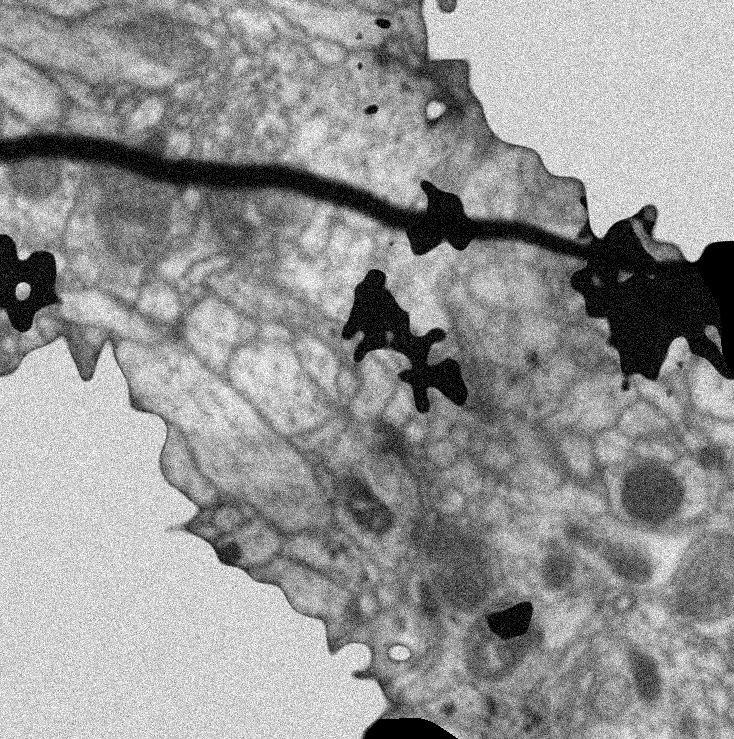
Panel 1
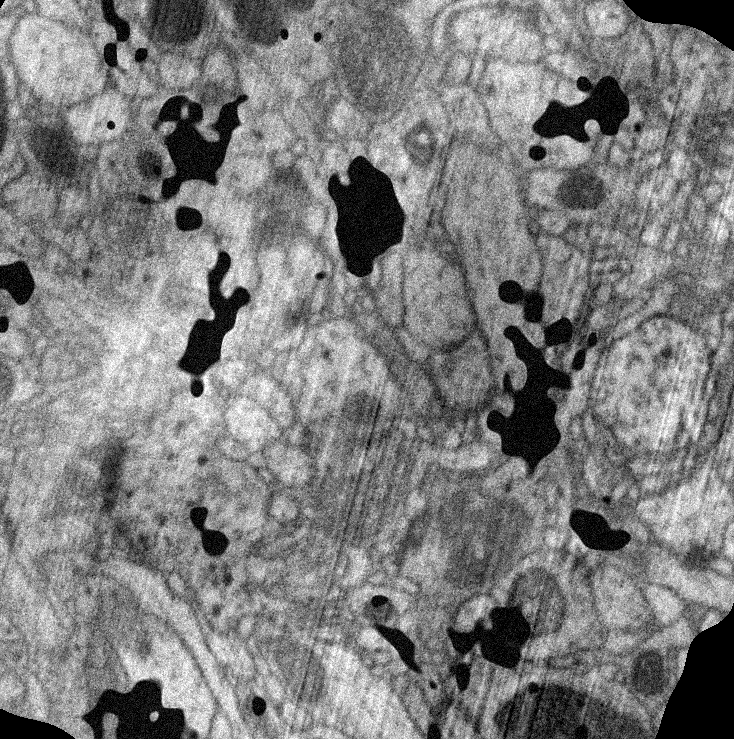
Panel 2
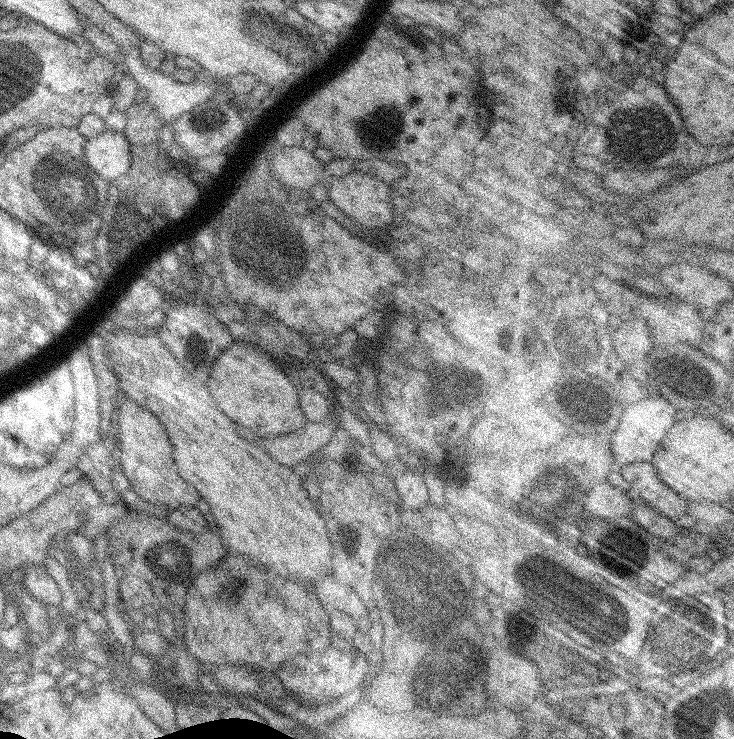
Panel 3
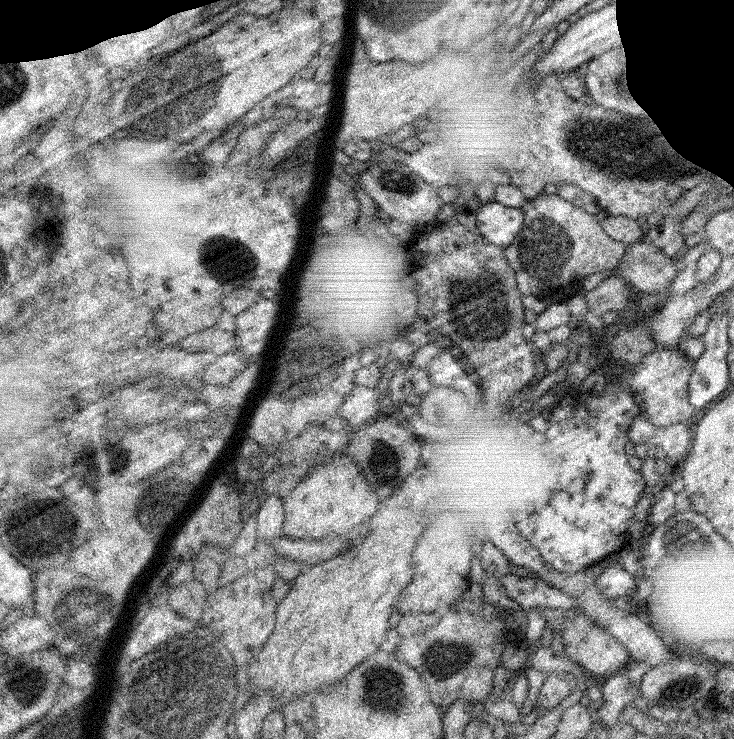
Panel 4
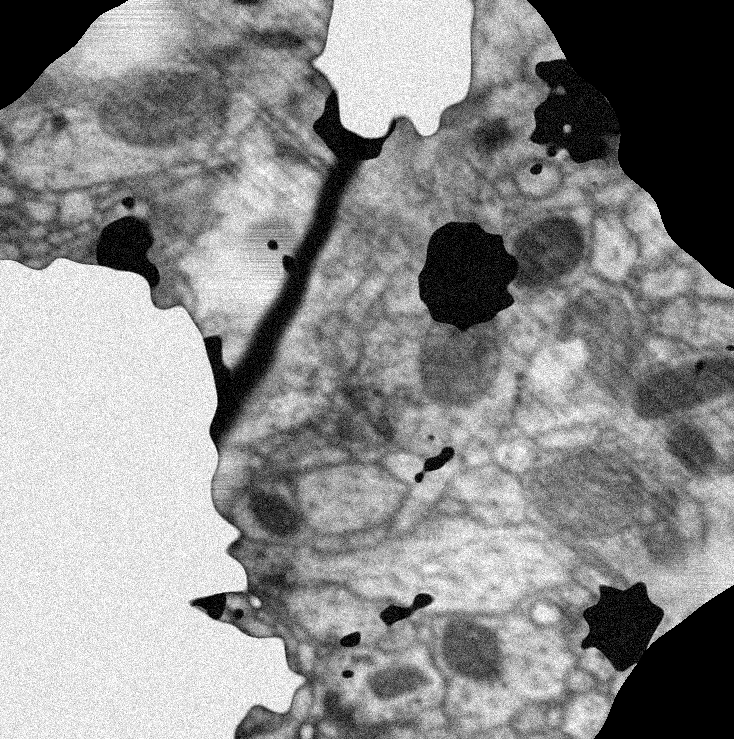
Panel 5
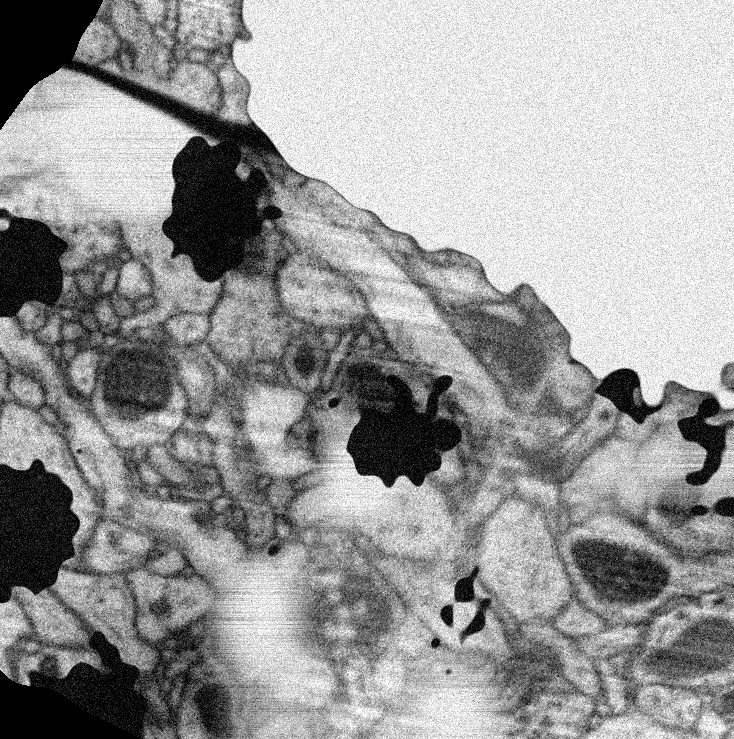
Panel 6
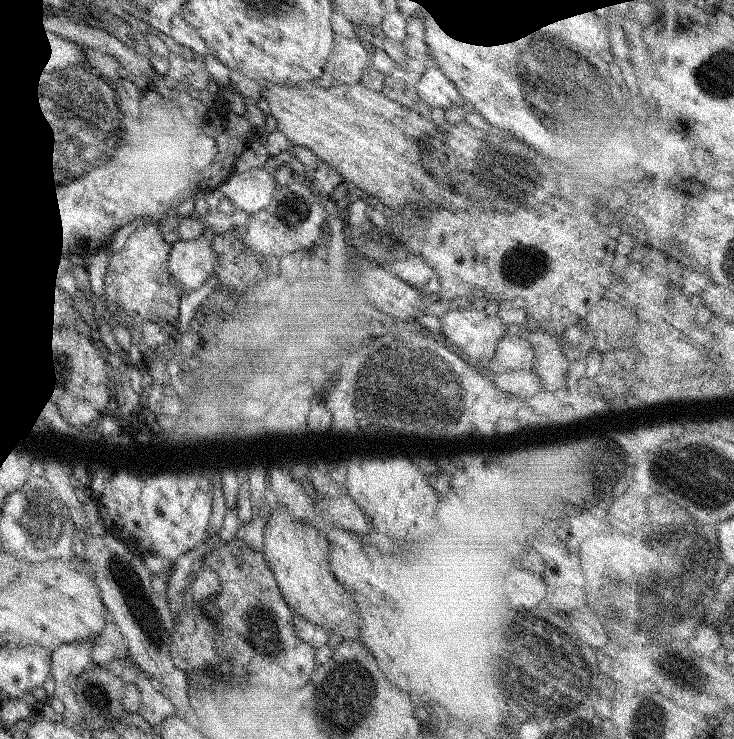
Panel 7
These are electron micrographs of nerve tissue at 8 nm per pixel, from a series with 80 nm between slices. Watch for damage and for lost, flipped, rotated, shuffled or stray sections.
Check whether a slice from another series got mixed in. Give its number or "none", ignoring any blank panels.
6

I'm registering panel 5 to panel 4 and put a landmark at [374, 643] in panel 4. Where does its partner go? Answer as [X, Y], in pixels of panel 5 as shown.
[435, 610]

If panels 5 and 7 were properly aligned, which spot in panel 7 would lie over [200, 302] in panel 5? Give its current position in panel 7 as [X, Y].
[435, 249]

